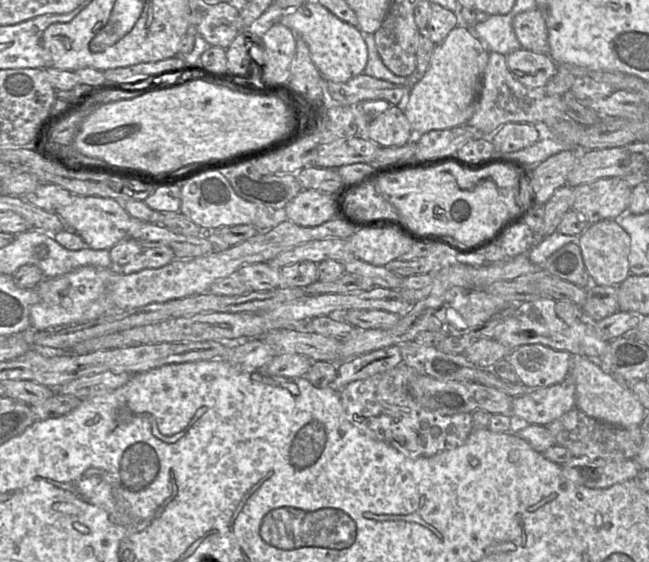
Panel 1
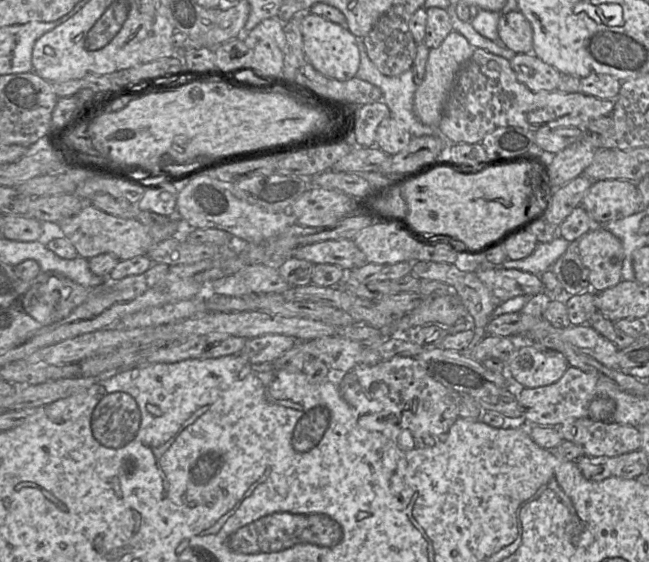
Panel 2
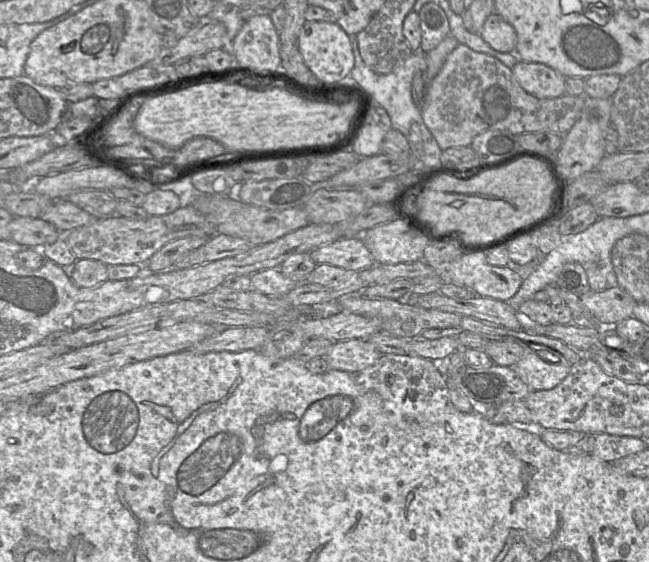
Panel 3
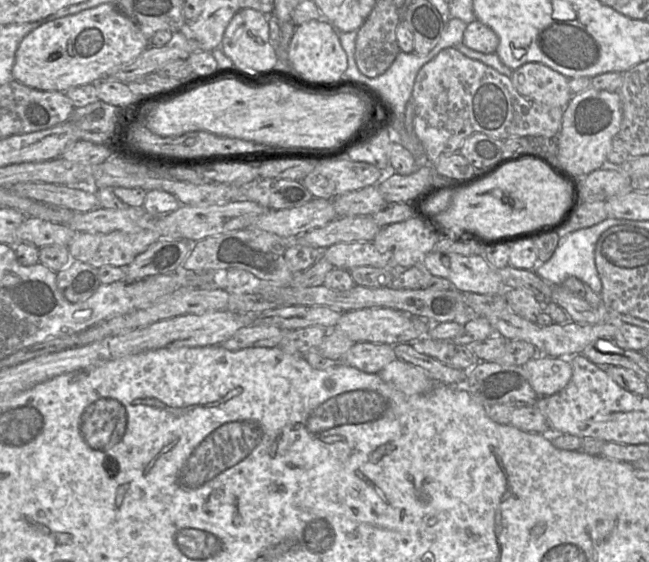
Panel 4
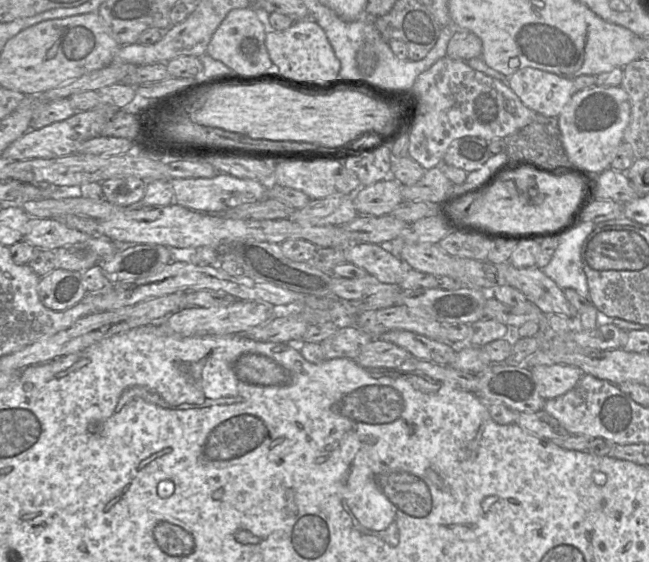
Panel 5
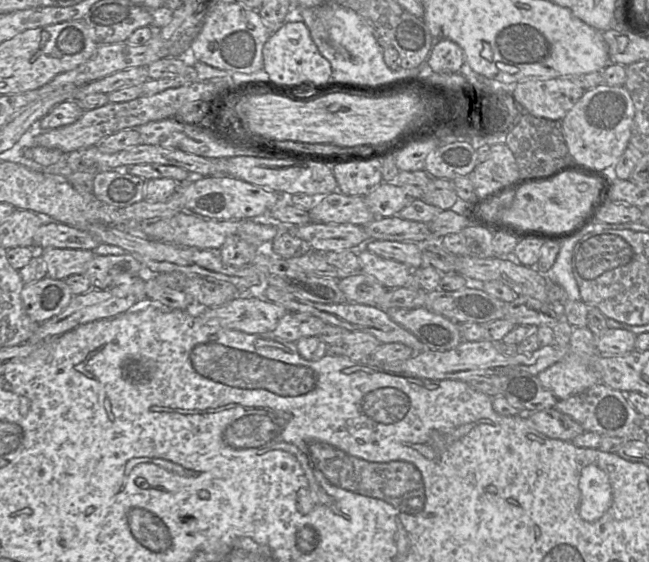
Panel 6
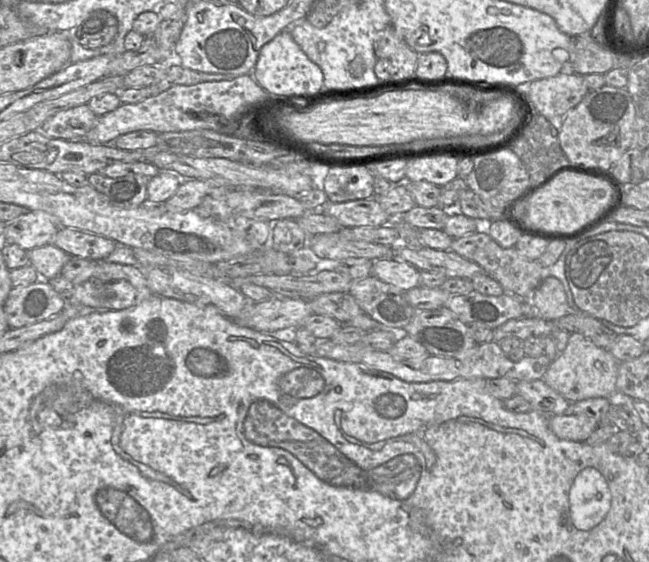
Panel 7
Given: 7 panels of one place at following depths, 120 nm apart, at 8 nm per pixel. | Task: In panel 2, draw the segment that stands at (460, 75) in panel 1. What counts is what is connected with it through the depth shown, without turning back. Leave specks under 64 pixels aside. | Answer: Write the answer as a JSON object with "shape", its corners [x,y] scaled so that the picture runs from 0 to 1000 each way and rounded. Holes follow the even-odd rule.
{"shape":[[[700,53],[673,85],[663,87],[655,135],[641,157],[636,181],[638,199],[652,221],[675,224],[701,137],[709,121],[726,103],[730,87],[712,60]]]}

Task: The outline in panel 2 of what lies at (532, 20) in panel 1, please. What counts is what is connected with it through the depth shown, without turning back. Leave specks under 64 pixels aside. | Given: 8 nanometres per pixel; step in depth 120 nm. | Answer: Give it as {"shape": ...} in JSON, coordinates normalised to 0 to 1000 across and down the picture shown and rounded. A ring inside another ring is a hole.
{"shape":[[[800,18],[772,27],[767,39],[770,77],[795,96],[820,94],[821,52]]]}

